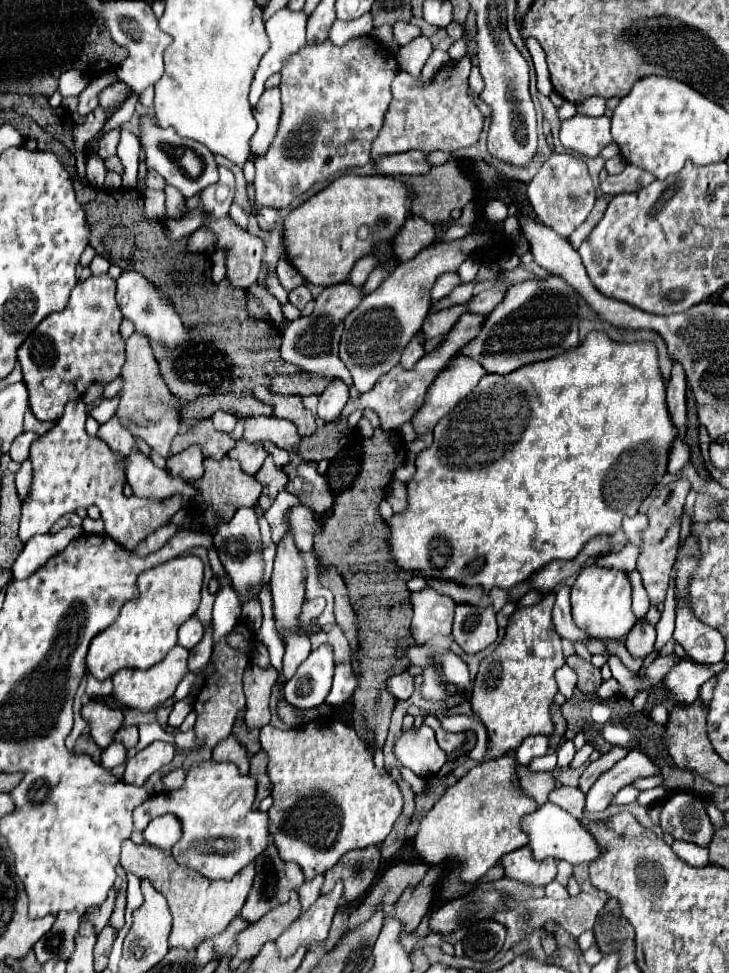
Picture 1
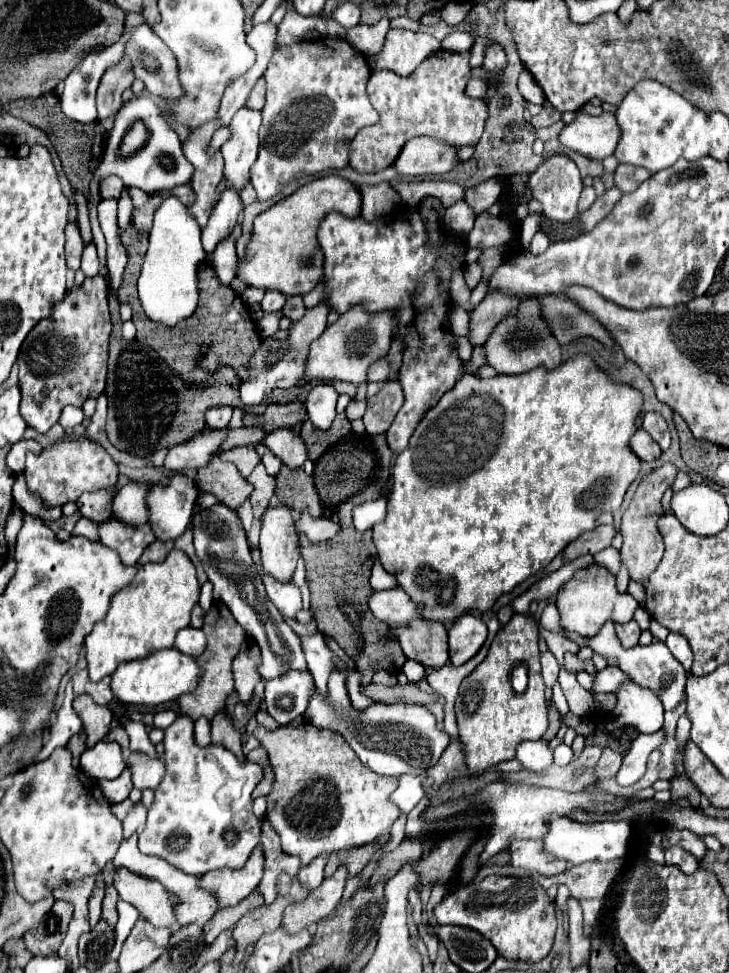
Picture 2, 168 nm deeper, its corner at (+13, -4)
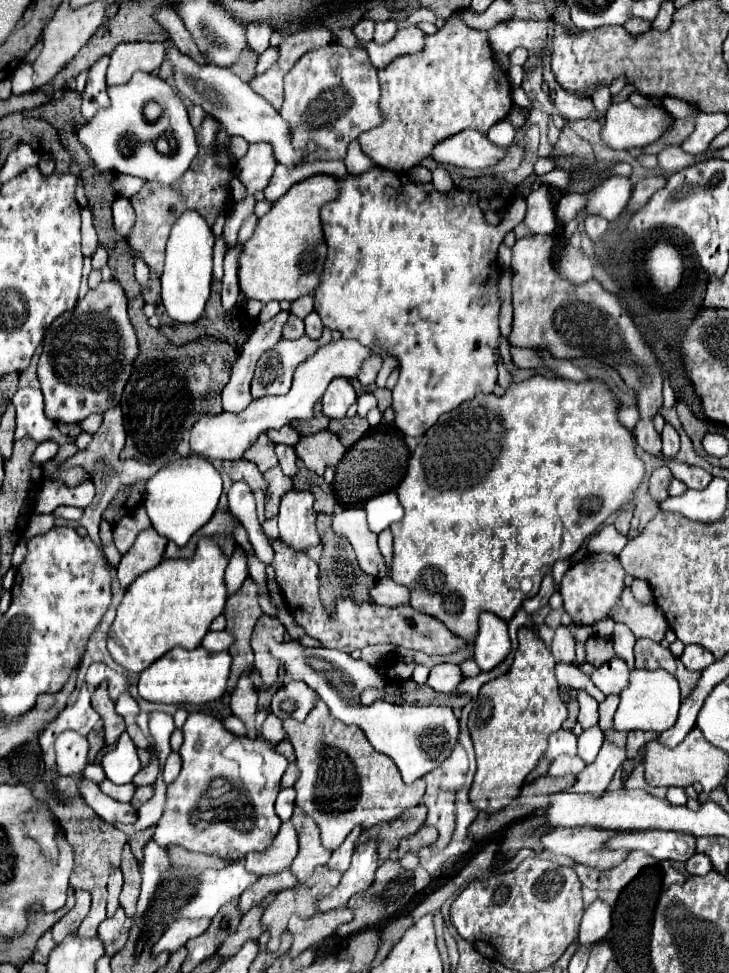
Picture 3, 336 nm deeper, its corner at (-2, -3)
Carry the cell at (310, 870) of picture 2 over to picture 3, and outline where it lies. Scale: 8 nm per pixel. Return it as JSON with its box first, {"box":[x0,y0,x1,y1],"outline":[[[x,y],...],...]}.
{"box":[328,828,362,872],"outline":[[[354,828],[350,834],[348,834],[348,840],[344,840],[344,844],[340,848],[336,848],[336,852],[332,852],[332,858],[328,862],[328,866],[332,870],[340,870],[340,872],[346,872],[348,866],[350,866],[350,858],[352,858],[352,852],[356,848],[356,838],[360,836],[362,828]]]}

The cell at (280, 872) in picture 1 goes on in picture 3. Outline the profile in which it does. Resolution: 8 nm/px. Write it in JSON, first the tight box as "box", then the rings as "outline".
{"box":[290,808,332,882],"outline":[[[300,808],[294,810],[292,822],[296,824],[300,834],[300,852],[290,868],[298,882],[306,882],[318,866],[324,866],[330,860],[332,852],[322,846],[320,828],[316,828],[316,822],[312,818],[306,818]]]}

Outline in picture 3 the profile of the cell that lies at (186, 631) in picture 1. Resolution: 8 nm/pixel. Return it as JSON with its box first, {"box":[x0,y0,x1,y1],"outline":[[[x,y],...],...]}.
{"box":[202,630,234,652],"outline":[[[226,630],[224,632],[208,632],[202,640],[204,648],[208,648],[210,652],[220,652],[220,650],[228,650],[234,642],[234,636],[228,634]]]}

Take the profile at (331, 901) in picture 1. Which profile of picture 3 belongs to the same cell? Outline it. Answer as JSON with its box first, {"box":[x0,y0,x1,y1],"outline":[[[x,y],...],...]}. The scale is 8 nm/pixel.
{"box":[318,840,380,912],"outline":[[[368,840],[366,844],[360,844],[354,850],[350,868],[342,874],[340,884],[332,890],[330,896],[324,896],[320,900],[318,904],[320,912],[328,912],[338,906],[346,906],[352,894],[370,888],[370,884],[374,882],[374,872],[378,864],[380,864],[380,858],[376,856],[376,844],[372,844],[372,840]]]}

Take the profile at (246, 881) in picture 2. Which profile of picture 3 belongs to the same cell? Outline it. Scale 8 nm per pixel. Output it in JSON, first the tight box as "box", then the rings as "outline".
{"box":[244,820,298,876],"outline":[[[288,820],[282,824],[280,832],[274,836],[272,844],[264,852],[250,852],[244,858],[244,864],[256,876],[270,876],[282,872],[292,864],[298,852],[298,832]]]}

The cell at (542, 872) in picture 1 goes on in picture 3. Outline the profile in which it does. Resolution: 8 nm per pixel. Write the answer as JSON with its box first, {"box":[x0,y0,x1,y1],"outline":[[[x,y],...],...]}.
{"box":[542,828,628,870],"outline":[[[554,828],[542,836],[542,844],[552,854],[564,854],[576,862],[606,870],[628,858],[628,850],[608,850],[606,842],[616,836],[618,830],[606,828]]]}

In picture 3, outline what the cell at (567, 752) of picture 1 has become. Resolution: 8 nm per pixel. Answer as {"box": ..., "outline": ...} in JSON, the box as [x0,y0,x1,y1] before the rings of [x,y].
{"box":[578,726,604,764],"outline":[[[592,726],[592,728],[584,730],[584,732],[580,734],[580,738],[578,738],[578,756],[580,756],[586,764],[594,762],[598,750],[600,750],[600,746],[602,746],[602,742],[604,742],[604,732],[600,730],[600,726]]]}

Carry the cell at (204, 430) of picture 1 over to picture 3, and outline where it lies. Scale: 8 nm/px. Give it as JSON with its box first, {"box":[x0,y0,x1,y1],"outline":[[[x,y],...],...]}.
{"box":[268,424,300,446],"outline":[[[286,424],[280,430],[268,430],[268,438],[276,444],[286,444],[286,446],[294,446],[300,440],[298,430],[292,424]]]}

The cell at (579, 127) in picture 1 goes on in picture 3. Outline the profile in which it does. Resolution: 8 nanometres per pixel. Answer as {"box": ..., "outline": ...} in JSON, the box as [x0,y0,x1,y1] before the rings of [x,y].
{"box":[602,100,672,150],"outline":[[[624,100],[608,108],[602,138],[614,150],[642,148],[656,142],[664,134],[664,128],[670,126],[670,120],[672,116],[660,106],[636,108]]]}

